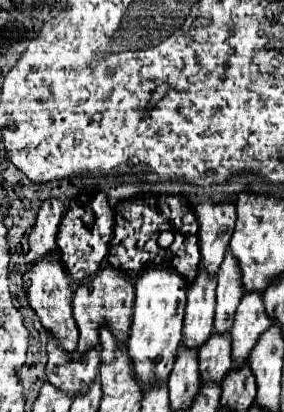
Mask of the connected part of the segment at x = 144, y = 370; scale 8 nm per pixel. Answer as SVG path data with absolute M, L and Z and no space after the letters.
M146 266L134 280L136 300L128 336L128 356L132 358L136 376L146 384L166 380L178 344L182 340L182 320L186 308L186 280L172 266Z

